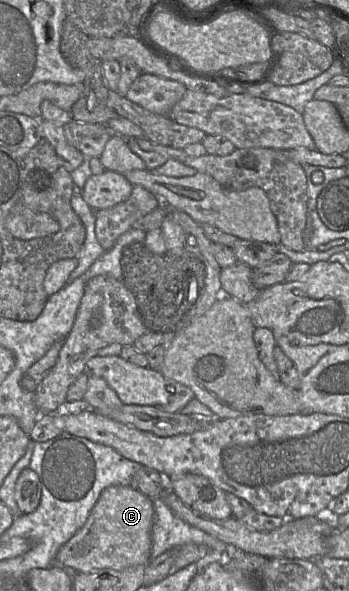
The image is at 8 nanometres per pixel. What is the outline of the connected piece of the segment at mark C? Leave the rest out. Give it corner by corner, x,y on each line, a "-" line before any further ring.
109,486
101,492
84,526
60,547
56,565
81,573
146,566
151,560
153,521
153,499
132,486

